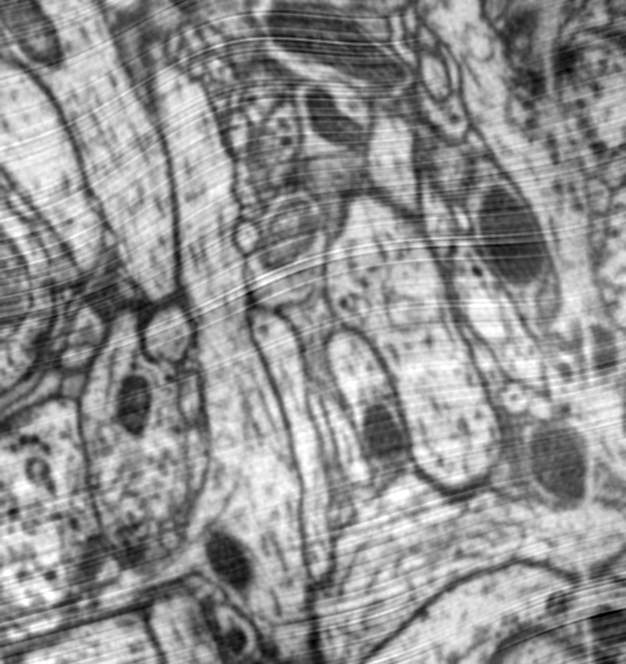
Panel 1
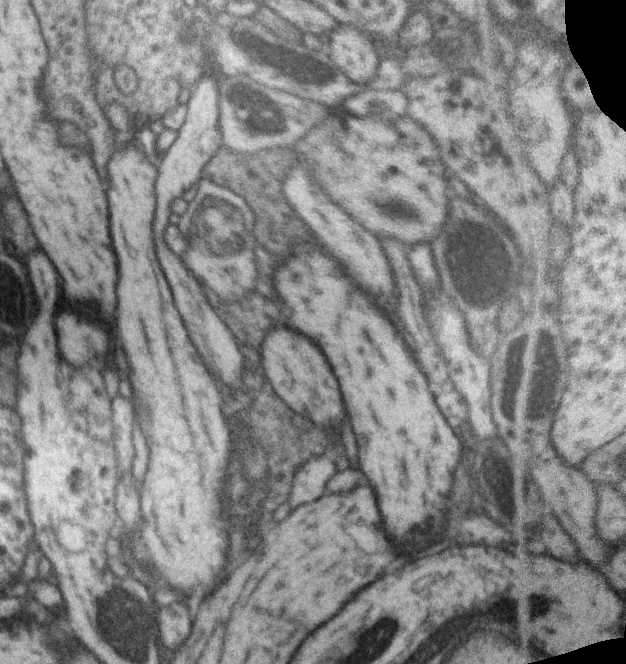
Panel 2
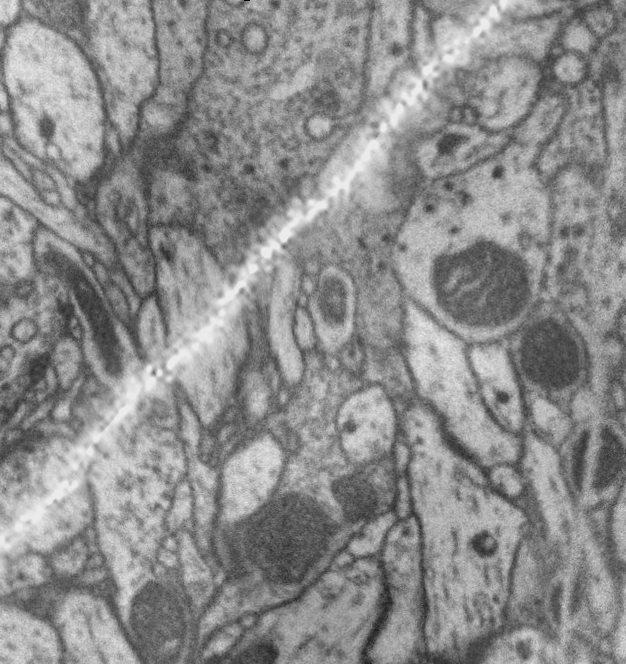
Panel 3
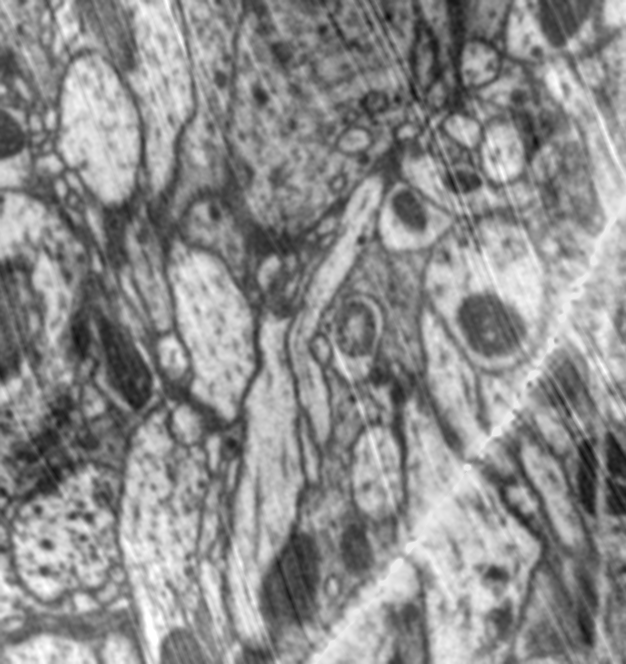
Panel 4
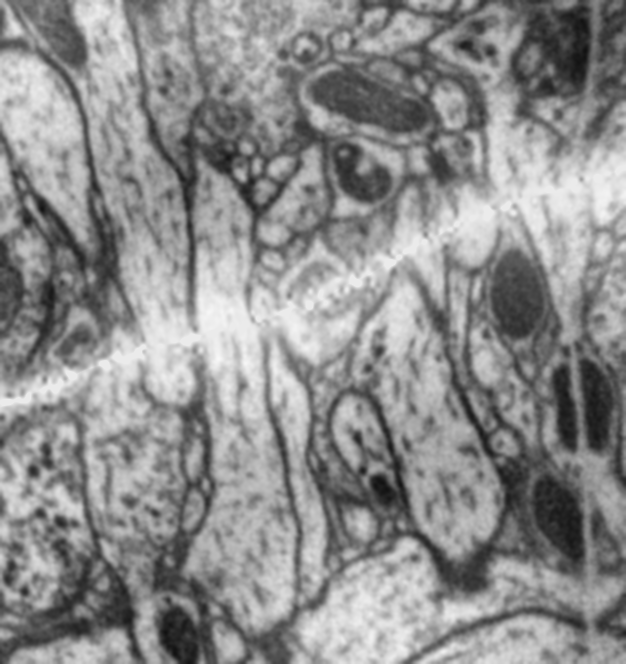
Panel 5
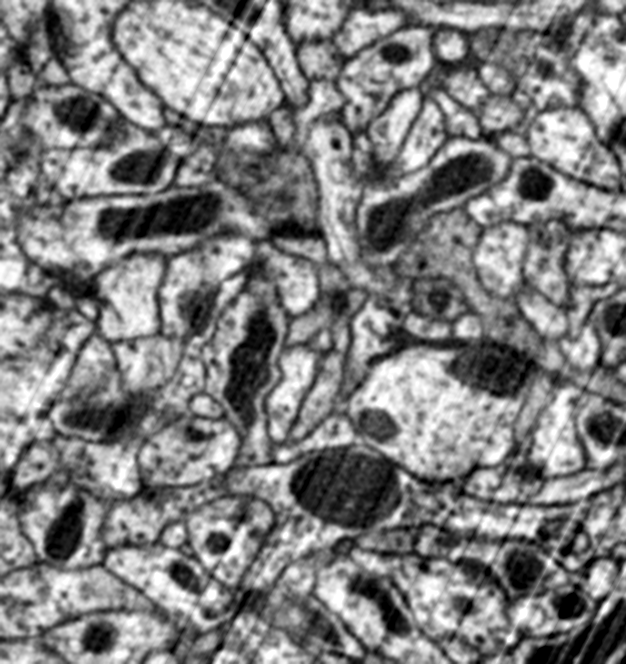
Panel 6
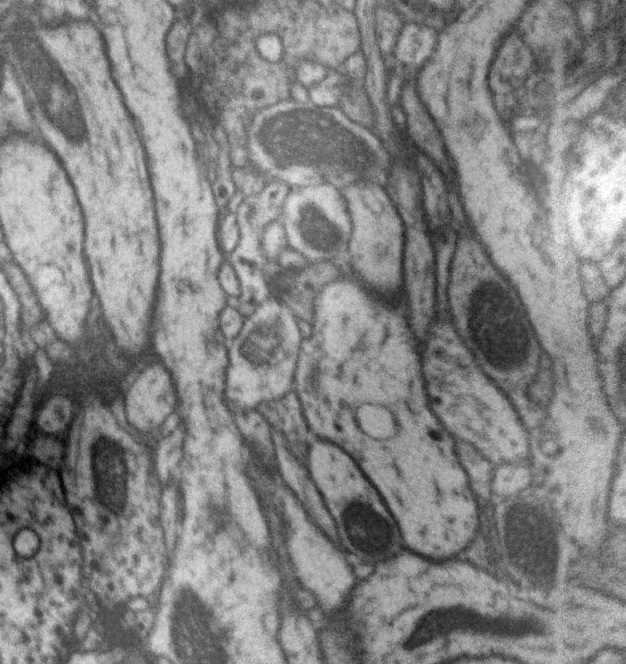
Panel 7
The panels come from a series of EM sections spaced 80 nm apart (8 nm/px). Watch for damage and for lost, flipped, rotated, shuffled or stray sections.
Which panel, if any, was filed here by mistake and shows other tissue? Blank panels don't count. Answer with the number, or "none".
6

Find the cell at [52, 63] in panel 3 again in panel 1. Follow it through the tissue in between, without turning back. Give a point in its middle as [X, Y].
[27, 135]

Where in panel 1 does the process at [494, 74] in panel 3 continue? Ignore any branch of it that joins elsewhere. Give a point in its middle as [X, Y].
[432, 70]

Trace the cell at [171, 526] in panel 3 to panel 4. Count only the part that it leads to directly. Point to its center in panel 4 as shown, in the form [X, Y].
[210, 526]

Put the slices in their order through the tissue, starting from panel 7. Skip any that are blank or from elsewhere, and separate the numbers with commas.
7, 1, 5, 2, 4, 3

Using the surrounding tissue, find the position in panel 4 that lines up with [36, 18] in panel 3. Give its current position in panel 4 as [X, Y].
[94, 44]

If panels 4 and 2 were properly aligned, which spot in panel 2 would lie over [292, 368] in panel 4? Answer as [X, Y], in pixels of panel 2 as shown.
[163, 267]

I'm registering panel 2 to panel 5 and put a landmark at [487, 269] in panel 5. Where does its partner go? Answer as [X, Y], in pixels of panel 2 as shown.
[426, 226]

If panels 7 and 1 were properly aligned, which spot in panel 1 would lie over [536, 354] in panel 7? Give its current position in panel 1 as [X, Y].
[539, 260]

